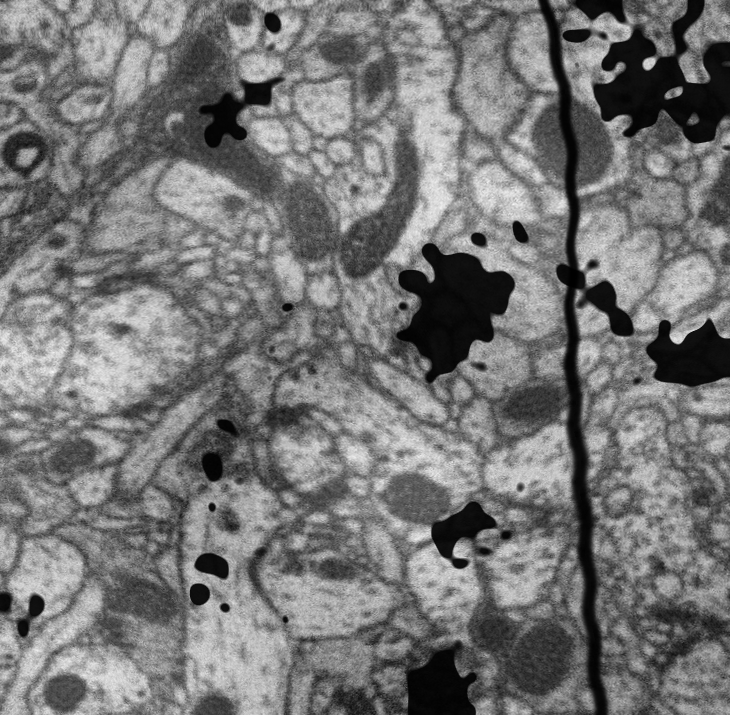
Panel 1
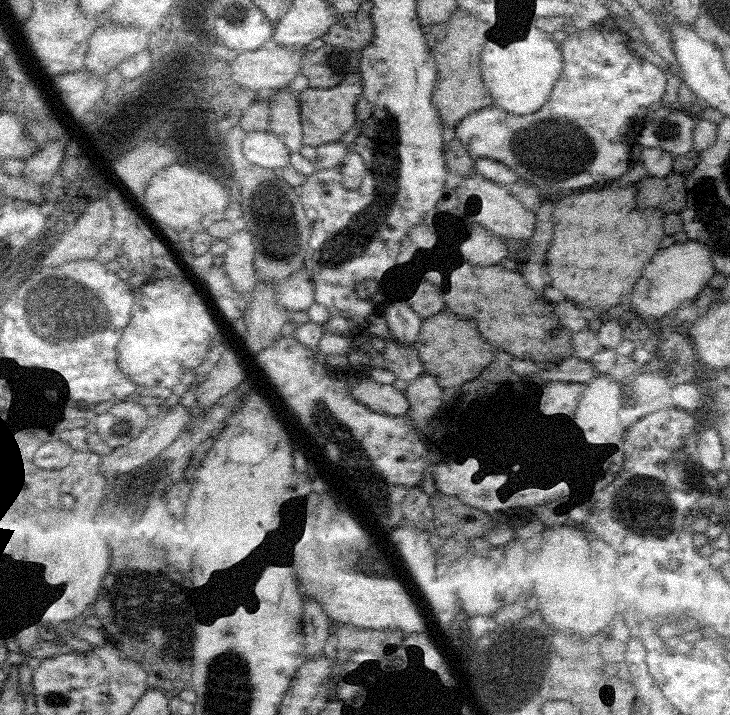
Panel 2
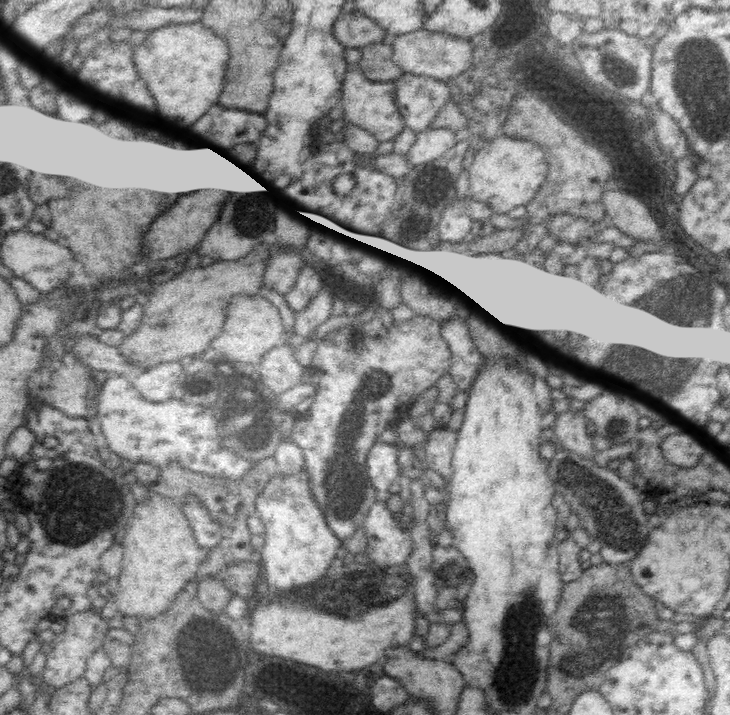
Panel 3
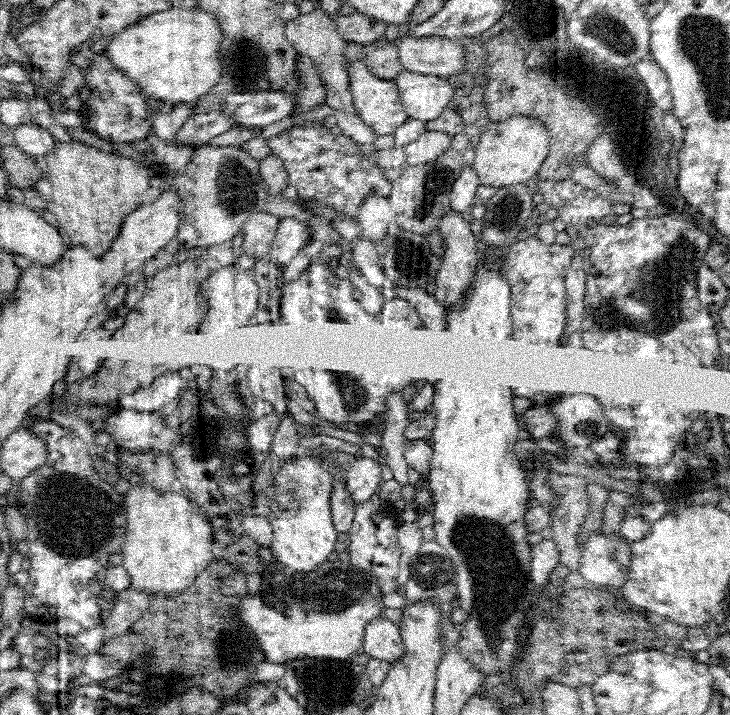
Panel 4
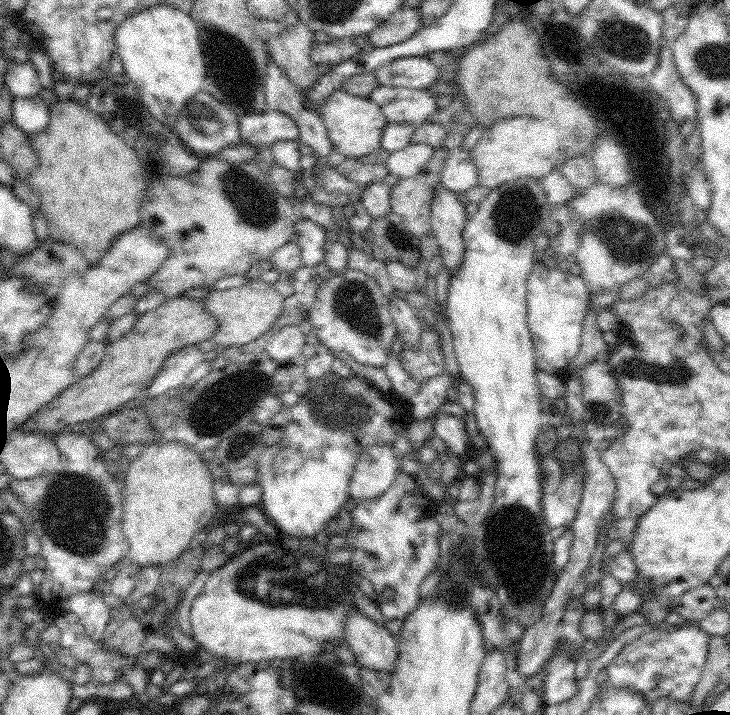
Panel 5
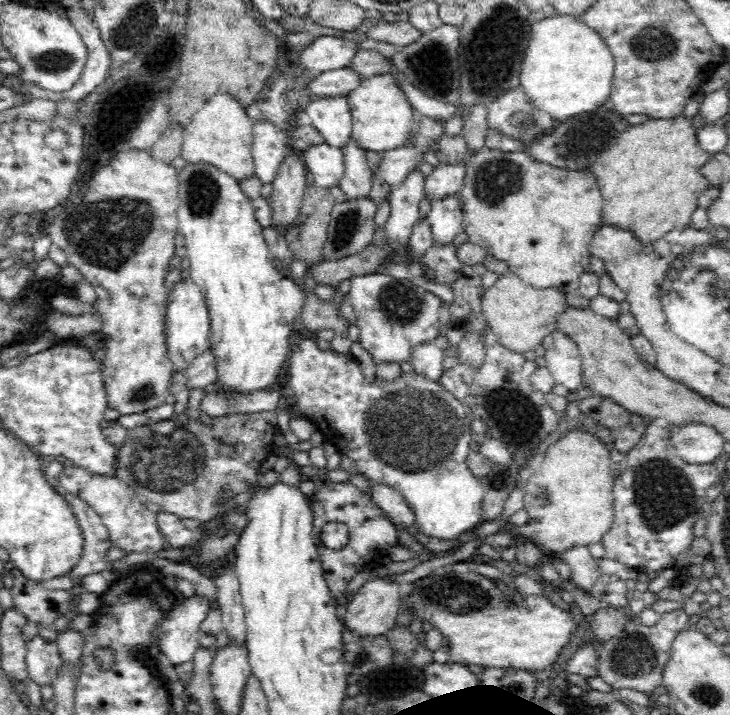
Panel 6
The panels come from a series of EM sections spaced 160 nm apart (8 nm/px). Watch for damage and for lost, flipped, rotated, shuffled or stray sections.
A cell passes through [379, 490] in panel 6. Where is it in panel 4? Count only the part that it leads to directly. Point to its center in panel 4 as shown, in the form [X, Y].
[362, 478]

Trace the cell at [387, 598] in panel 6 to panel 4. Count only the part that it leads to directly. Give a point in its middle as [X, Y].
[382, 639]

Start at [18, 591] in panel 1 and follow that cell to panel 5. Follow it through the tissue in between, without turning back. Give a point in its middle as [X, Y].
[678, 541]

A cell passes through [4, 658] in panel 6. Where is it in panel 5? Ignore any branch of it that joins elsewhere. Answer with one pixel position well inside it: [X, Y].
[719, 657]

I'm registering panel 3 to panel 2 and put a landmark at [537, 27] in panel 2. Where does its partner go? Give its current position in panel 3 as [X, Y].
[174, 22]

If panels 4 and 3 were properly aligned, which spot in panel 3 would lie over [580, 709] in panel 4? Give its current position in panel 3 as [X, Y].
[592, 702]

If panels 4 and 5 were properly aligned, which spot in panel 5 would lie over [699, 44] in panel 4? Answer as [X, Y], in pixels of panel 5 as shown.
[720, 71]

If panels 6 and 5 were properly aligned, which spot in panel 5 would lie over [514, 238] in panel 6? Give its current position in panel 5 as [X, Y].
[235, 244]

